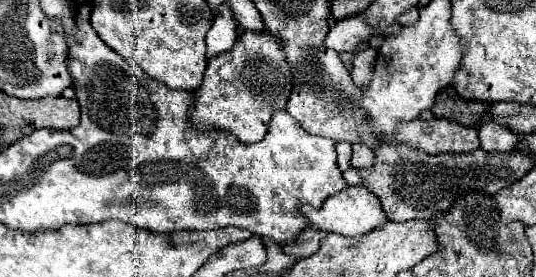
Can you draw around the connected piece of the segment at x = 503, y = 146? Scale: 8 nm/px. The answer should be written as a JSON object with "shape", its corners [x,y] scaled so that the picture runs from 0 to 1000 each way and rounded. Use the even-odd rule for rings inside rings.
{"shape":[[[920,433],[905,440],[894,462],[894,498],[897,498],[897,534],[909,549],[953,549],[968,513],[965,477],[953,477],[953,462],[927,448]]]}

